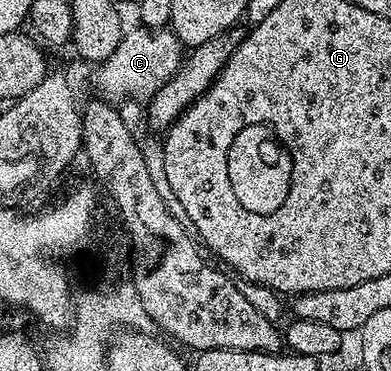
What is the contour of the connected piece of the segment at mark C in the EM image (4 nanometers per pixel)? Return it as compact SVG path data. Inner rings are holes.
M135 26L132 32L131 29L124 31L117 50L113 50L111 57L94 69L95 88L99 91L96 93L108 102L119 102L117 100L123 100L126 96L132 96L135 100L143 100L142 102L150 101L151 96L157 94L157 90L161 90L161 86L169 82L169 78L173 78L173 74L183 64L184 59L185 46L175 37L174 32Z

